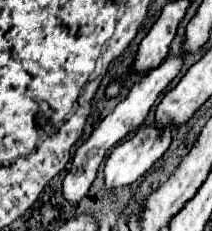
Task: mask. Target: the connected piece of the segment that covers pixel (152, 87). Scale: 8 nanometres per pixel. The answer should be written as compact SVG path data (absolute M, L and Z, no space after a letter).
M179 54L179 56L167 56L157 68L151 68L147 74L143 74L143 76L139 78L139 82L133 84L133 88L129 90L127 98L121 100L121 102L115 106L115 110L93 130L91 138L77 148L75 158L73 158L73 162L71 162L73 166L71 166L71 170L67 172L65 180L63 180L63 196L65 196L69 202L79 202L79 200L87 194L89 186L91 186L93 180L97 178L97 170L99 170L105 154L109 152L109 148L113 148L119 140L123 140L127 134L135 132L135 130L145 122L145 118L147 118L151 106L155 104L157 96L159 96L159 94L173 82L173 78L181 72L183 60L185 60L183 54Z

